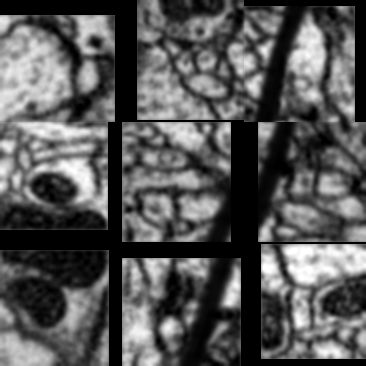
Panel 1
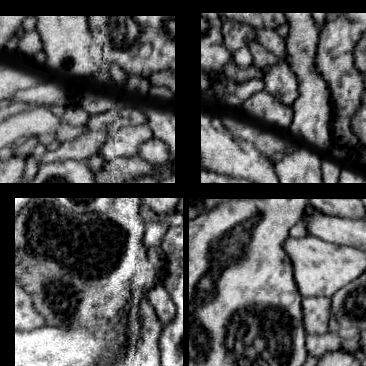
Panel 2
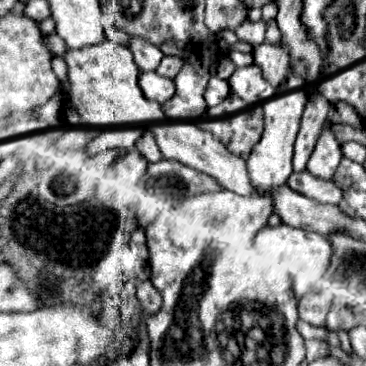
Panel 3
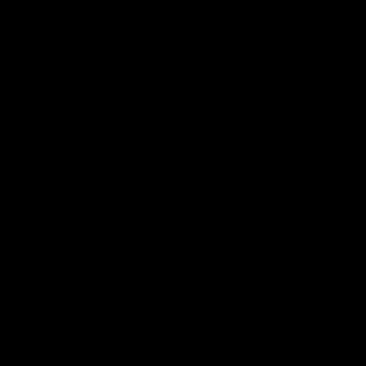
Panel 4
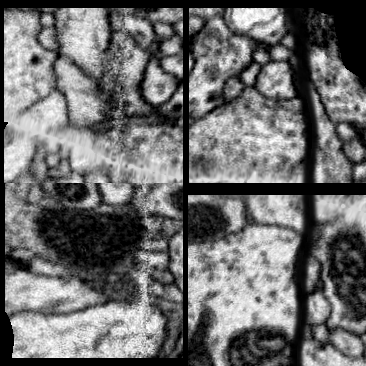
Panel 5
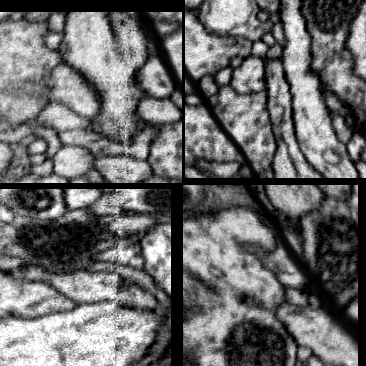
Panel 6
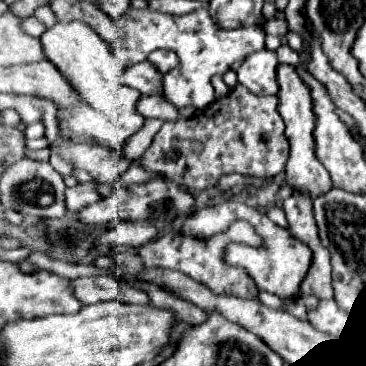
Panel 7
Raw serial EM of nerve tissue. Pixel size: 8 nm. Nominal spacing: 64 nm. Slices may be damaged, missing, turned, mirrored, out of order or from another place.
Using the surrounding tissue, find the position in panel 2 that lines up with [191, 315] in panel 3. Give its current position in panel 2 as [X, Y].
[195, 322]

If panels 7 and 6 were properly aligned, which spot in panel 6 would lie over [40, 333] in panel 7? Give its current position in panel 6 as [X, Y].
[36, 333]

